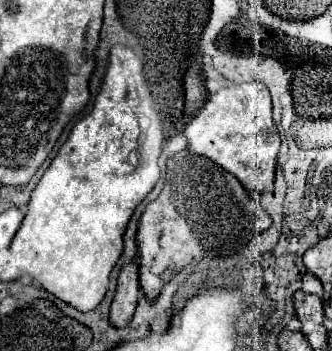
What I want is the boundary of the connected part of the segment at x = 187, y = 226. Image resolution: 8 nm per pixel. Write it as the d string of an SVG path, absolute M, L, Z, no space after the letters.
M180 151L176 157L168 159L166 187L146 207L138 223L136 243L142 293L148 301L154 301L170 281L170 275L202 257L236 253L258 233L268 229L270 223L272 219L268 213L250 197L234 175L206 157Z

